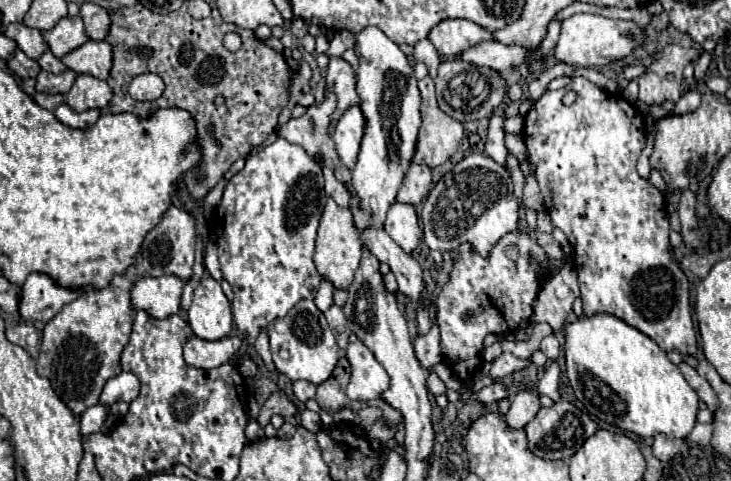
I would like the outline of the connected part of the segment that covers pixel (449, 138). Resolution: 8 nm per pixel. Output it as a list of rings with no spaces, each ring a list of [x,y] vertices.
[[[427,76],[419,80],[419,92],[421,92],[421,126],[411,164],[425,164],[429,168],[435,168],[455,154],[465,136],[465,130],[463,124],[451,120],[451,116],[439,110],[435,100],[433,78]]]

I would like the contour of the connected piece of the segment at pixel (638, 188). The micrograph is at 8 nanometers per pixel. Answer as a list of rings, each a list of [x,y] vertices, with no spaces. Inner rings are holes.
[[[575,76],[565,88],[555,92],[549,90],[533,104],[525,116],[523,140],[529,160],[537,164],[535,178],[539,182],[541,194],[545,196],[545,208],[551,216],[551,222],[567,234],[569,244],[575,248],[575,264],[585,316],[611,314],[649,336],[661,350],[669,352],[675,348],[683,354],[695,356],[697,336],[695,328],[691,326],[689,282],[673,258],[665,198],[635,170],[641,150],[645,148],[643,116],[625,98],[607,94],[587,78]],[[567,90],[575,90],[579,94],[573,106],[563,106],[561,102]]]

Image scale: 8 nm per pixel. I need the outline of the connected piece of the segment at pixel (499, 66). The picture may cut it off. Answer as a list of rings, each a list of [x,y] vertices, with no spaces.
[[[481,42],[465,52],[461,52],[459,56],[455,56],[455,60],[461,60],[461,62],[469,62],[469,64],[475,64],[475,66],[489,66],[497,72],[503,72],[511,66],[519,66],[525,58],[525,52],[523,48],[519,46],[503,46],[499,42]]]

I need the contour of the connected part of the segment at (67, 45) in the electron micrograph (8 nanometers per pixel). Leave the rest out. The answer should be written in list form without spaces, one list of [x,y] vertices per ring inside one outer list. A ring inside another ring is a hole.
[[[79,16],[71,18],[63,18],[59,20],[59,24],[47,32],[43,32],[45,44],[49,46],[49,50],[53,52],[53,56],[63,58],[65,54],[69,54],[71,50],[79,48],[81,44],[85,44],[89,38],[85,36],[85,28],[83,28],[83,20]]]

